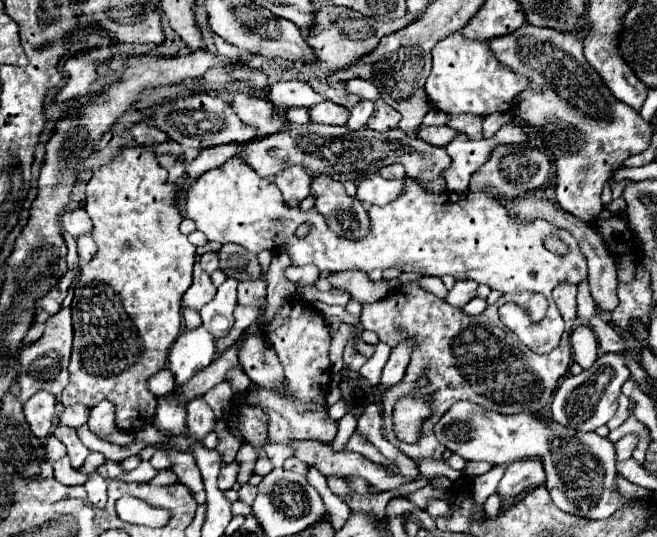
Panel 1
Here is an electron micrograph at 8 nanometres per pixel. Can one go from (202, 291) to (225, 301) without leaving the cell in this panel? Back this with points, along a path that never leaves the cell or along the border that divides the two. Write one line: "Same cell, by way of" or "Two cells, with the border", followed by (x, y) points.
Two cells, with the border (199, 312), (205, 305), (207, 305), (207, 303), (210, 303), (216, 297), (217, 288)

